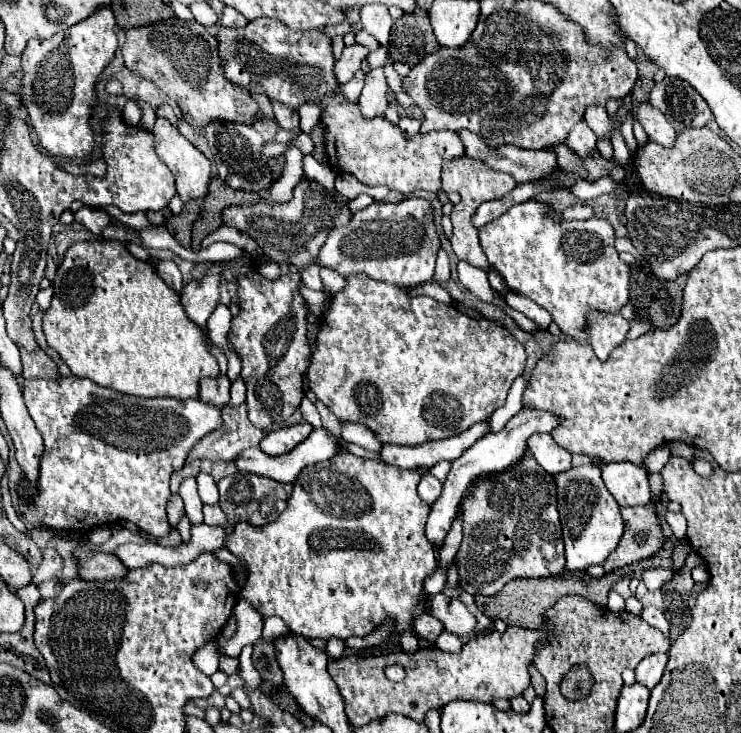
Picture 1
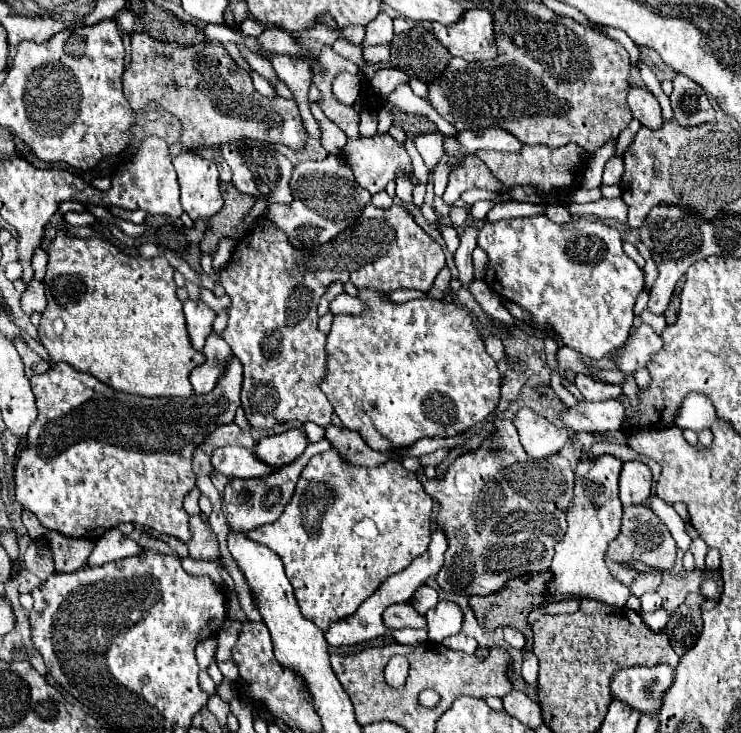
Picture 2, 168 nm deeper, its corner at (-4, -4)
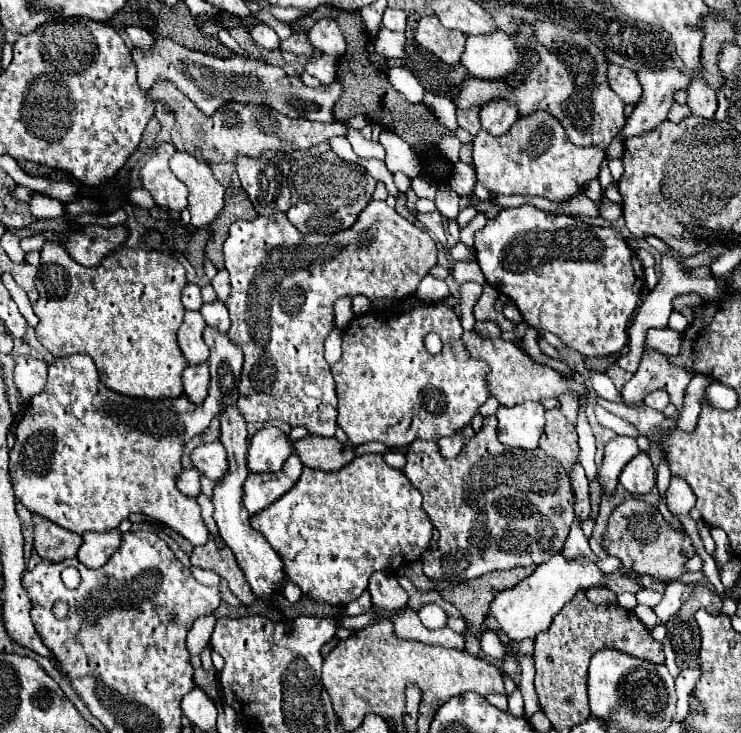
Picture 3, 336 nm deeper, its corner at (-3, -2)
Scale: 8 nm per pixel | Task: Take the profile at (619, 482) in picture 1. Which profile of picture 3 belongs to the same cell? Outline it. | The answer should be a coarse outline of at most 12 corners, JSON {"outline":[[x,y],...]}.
{"outline":[[646,452],[624,466],[620,484],[630,494],[648,494],[654,468]]}

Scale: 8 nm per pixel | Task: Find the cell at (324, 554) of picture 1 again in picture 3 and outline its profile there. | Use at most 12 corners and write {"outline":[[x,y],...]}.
{"outline":[[378,454],[304,466],[250,522],[306,598],[420,560],[420,492]]}

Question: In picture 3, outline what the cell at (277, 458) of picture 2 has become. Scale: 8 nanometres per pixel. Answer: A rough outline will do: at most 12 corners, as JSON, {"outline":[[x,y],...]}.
{"outline":[[262,428],[250,438],[250,472],[280,472],[294,454],[288,434]]}

